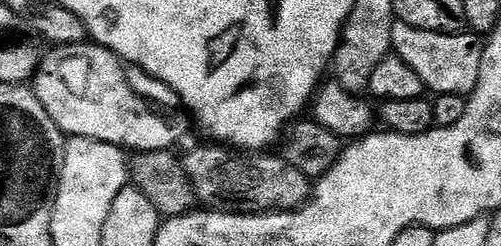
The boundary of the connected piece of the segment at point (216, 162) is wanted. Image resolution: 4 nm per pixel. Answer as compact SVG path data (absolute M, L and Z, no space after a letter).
M204 142L201 148L192 148L182 156L182 163L197 201L205 209L241 212L244 216L293 212L312 195L313 181L302 174L302 170L294 170L283 155L272 154L268 150L245 152L215 142Z

